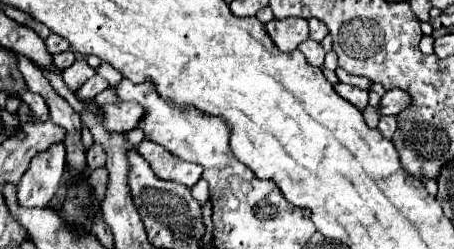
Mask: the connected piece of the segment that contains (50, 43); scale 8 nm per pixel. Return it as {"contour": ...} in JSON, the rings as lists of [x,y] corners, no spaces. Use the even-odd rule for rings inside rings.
{"contour":[[[51,33],[51,35],[45,39],[45,45],[47,45],[47,51],[49,51],[51,55],[69,49],[69,43],[67,43],[61,35],[55,35],[55,33]]]}

